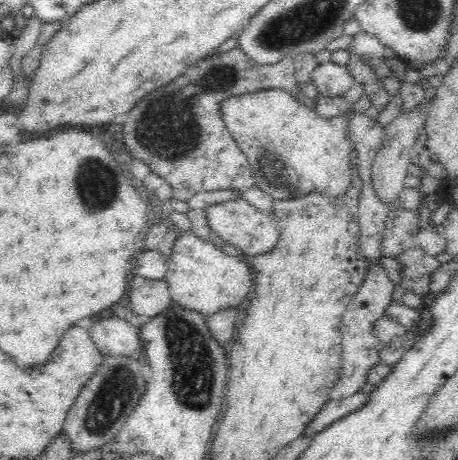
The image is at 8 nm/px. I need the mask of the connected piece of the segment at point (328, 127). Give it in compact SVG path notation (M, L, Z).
M279 89L260 90L252 94L242 94L226 98L222 102L221 114L225 127L234 137L253 170L255 186L264 190L274 200L290 200L295 197L320 193L324 197L337 198L348 191L352 183L352 152L353 143L348 135L350 114L365 111L372 106L368 95L362 96L351 105L351 110L343 116L320 118L311 104L297 100L288 92Z

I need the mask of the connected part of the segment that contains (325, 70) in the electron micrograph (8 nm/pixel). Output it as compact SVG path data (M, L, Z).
M332 61L317 65L311 81L315 83L317 92L327 97L344 97L355 84L347 66L334 64Z

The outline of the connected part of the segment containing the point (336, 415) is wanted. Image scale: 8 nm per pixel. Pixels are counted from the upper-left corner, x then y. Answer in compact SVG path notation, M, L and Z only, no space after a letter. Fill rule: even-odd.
M366 390L356 392L348 398L342 398L342 400L330 399L320 410L318 414L315 414L310 420L310 424L302 430L302 435L312 436L318 434L324 428L328 428L330 424L338 422L340 418L360 410L360 406L364 406L368 402L368 394Z

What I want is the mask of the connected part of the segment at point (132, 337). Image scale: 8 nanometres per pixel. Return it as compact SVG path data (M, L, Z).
M120 318L96 322L89 334L103 355L131 357L138 352L144 356L138 326L130 326Z

